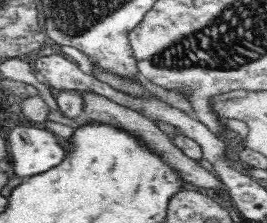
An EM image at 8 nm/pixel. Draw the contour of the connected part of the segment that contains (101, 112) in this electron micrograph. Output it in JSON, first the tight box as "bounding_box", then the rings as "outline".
{"bounding_box":[83,93,227,193],"outline":[[[83,93],[83,103],[85,103],[85,105],[83,105],[83,111],[85,111],[87,119],[113,125],[113,127],[117,127],[117,129],[121,129],[121,131],[129,131],[129,133],[131,133],[133,137],[137,137],[145,147],[149,147],[157,157],[161,157],[171,169],[175,169],[185,183],[191,183],[191,185],[195,185],[195,187],[199,187],[199,189],[217,189],[217,191],[221,191],[221,193],[227,191],[227,189],[225,189],[225,183],[223,183],[217,175],[213,175],[213,173],[207,169],[207,165],[197,163],[197,161],[185,157],[183,151],[177,149],[175,143],[173,143],[153,121],[145,119],[145,117],[139,115],[137,111],[127,109],[127,107],[121,107],[121,105],[105,99],[103,95],[93,95],[93,93]]]}

